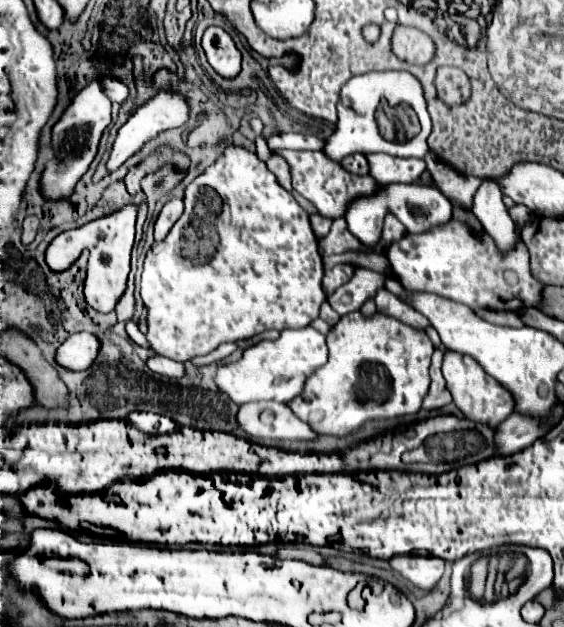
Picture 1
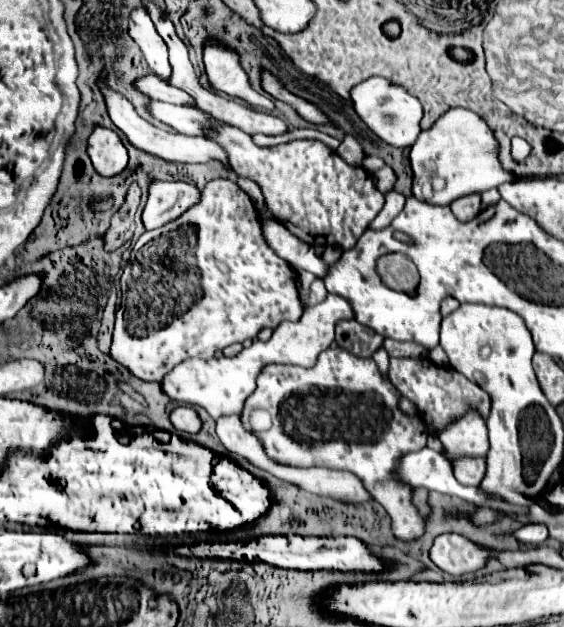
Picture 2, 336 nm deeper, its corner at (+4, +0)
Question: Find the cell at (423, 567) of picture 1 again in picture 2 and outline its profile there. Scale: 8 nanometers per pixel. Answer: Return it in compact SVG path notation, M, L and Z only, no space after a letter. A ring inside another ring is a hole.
M332 346L318 356L318 362L312 368L282 364L266 366L262 376L258 376L258 388L244 402L242 424L260 440L264 452L278 464L324 466L354 472L358 478L370 484L374 500L380 502L392 516L396 538L414 540L422 536L424 520L412 504L412 490L402 488L402 484L394 484L394 480L388 482L386 476L390 476L390 468L398 464L398 456L402 456L402 452L416 452L418 448L426 446L428 432L420 416L406 416L398 410L398 390L392 388L390 380L382 378L372 358L354 358L354 354L346 352L344 348Z

